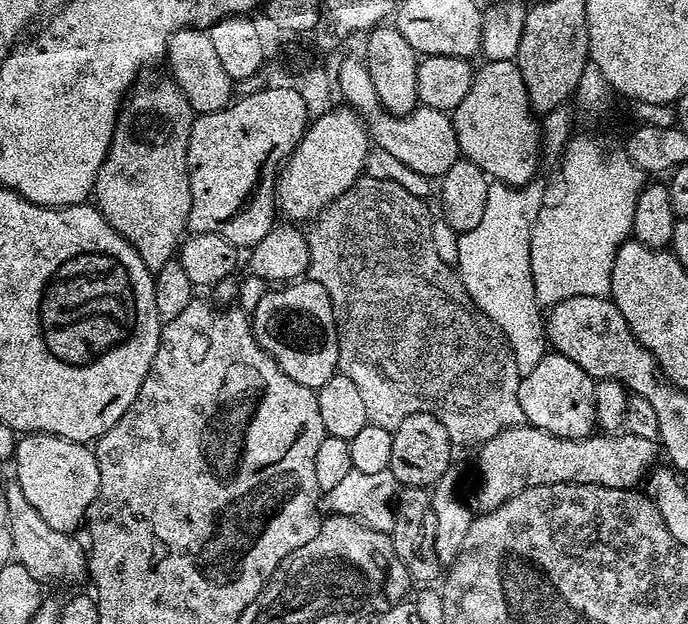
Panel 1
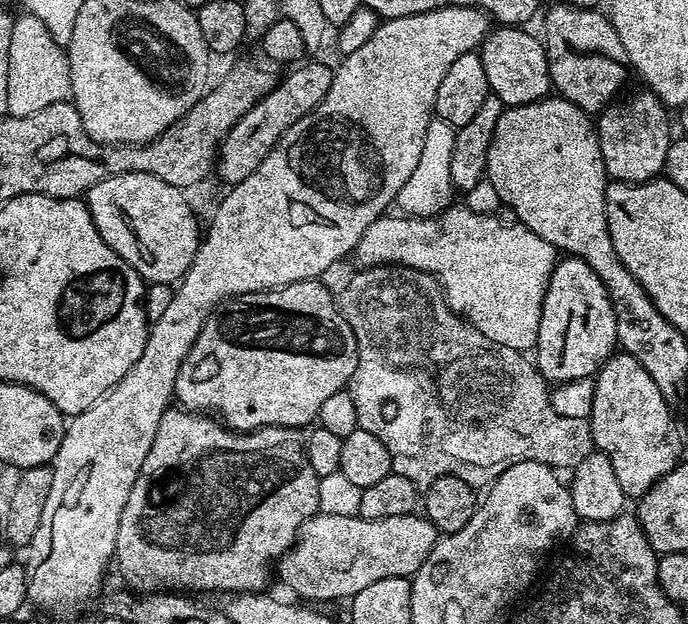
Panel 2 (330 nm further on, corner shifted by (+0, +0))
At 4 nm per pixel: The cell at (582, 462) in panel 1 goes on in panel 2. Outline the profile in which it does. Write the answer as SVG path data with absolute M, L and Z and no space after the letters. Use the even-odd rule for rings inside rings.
M320 512L304 523L292 549L285 556L280 557L278 561L280 580L290 591L297 592L301 596L297 597L304 602L344 599L347 601L362 590L366 590L366 586L371 586L373 582L382 582L382 578L395 576L411 578L420 569L422 562L426 562L437 539L438 533L434 525L420 514L363 520L359 514L343 516Z

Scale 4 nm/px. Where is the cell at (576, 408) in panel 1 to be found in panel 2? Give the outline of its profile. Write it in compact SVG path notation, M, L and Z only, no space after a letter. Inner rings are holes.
M565 255L557 259L556 266L552 270L552 277L548 280L548 289L542 306L542 318L538 326L538 338L534 349L536 369L540 371L545 381L553 385L565 384L587 376L595 377L600 367L608 361L608 357L613 355L617 344L615 306L601 278L598 278L594 269L578 256Z

